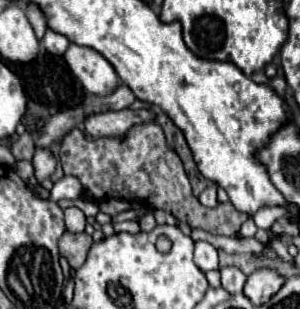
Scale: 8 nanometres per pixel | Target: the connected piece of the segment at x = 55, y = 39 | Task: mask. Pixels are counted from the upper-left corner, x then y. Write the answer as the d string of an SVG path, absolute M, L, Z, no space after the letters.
M46 29L46 33L44 33L44 37L40 39L40 43L42 43L42 47L44 47L48 53L52 53L52 55L64 55L64 51L66 51L68 45L70 45L70 41L68 41L64 35L60 35L60 33L52 31L52 29Z

